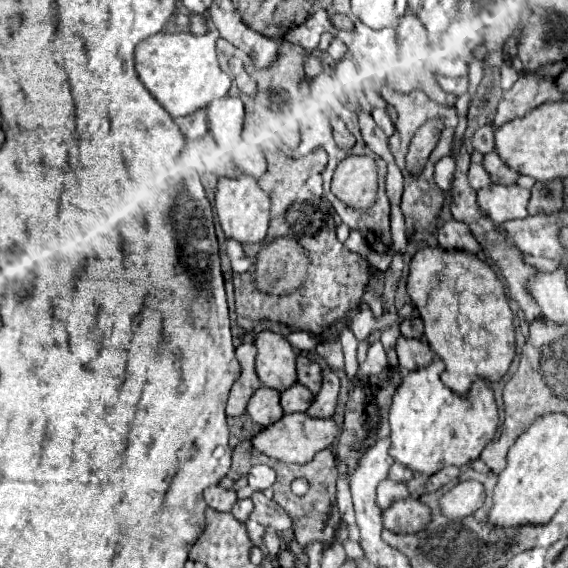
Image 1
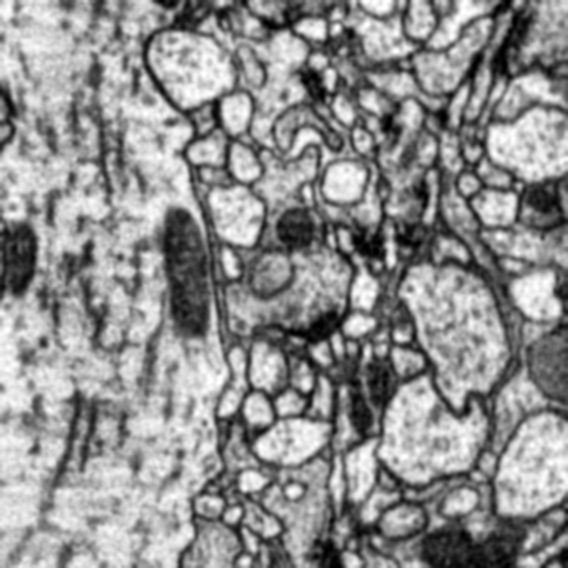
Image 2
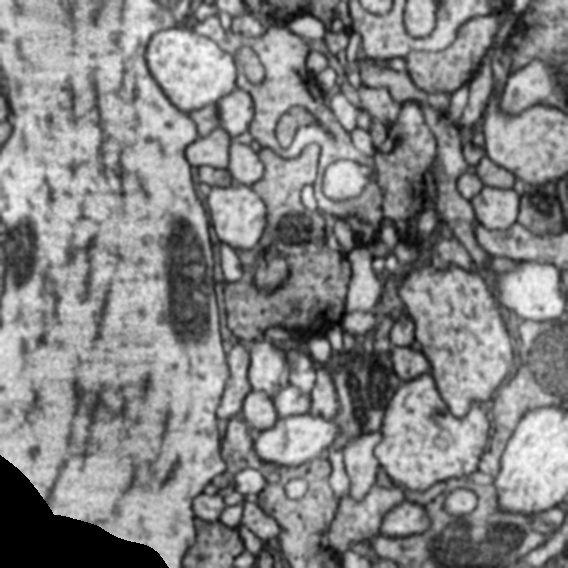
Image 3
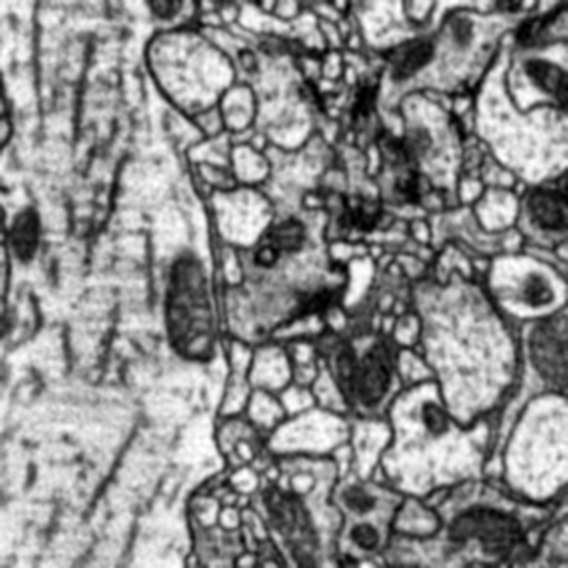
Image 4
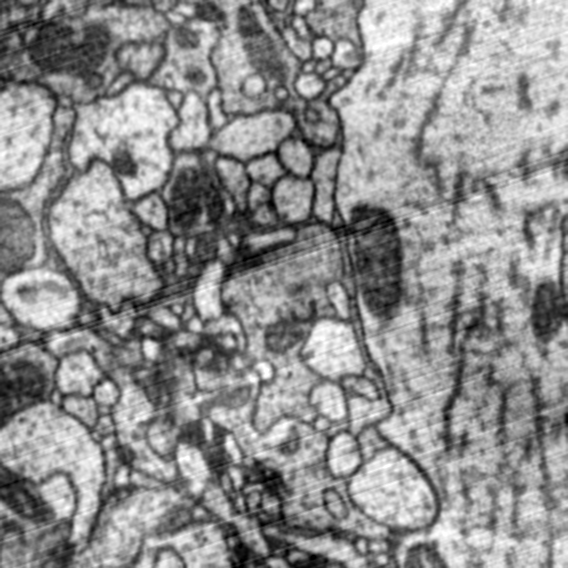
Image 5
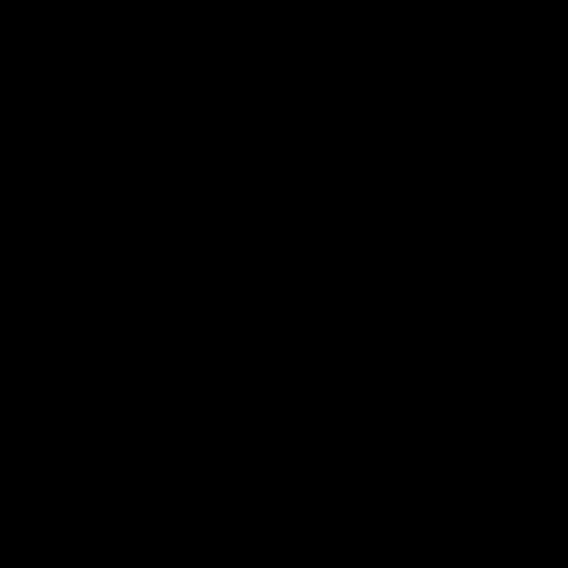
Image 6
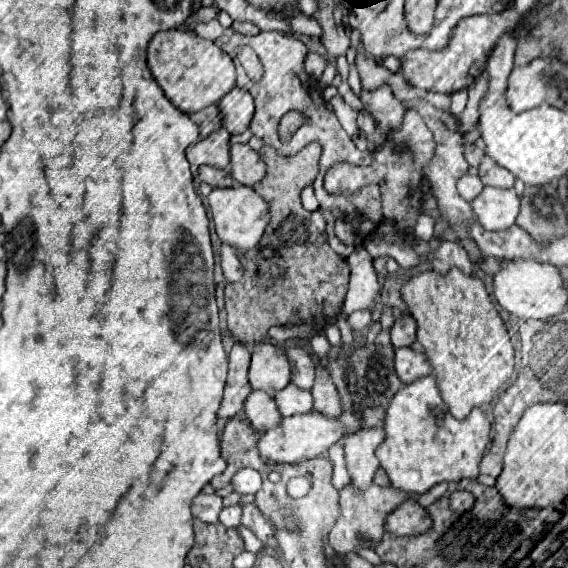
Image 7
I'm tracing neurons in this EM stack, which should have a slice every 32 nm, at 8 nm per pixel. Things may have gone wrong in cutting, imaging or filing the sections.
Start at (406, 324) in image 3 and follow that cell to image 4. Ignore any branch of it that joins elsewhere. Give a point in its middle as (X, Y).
(407, 328)

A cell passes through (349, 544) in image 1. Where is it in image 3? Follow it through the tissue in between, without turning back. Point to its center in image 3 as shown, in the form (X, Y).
(352, 561)

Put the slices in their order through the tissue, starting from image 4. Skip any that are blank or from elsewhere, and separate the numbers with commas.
4, 5, 7, 3, 2, 1

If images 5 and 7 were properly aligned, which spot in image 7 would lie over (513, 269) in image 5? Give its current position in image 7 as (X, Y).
(54, 283)

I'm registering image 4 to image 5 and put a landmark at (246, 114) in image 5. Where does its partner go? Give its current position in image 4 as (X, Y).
(310, 456)

